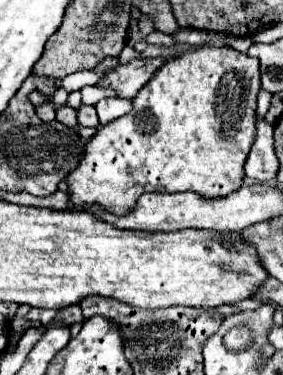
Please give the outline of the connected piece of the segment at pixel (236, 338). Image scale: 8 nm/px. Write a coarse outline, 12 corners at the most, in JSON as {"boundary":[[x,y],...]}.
{"boundary":[[236,325],[224,335],[228,351],[244,351],[252,343],[252,331]]}

